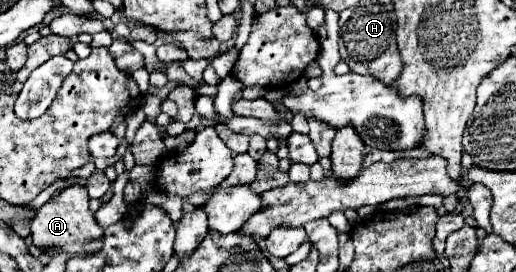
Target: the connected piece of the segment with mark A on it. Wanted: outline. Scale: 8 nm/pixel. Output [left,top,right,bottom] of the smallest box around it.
[30,185,102,255]

